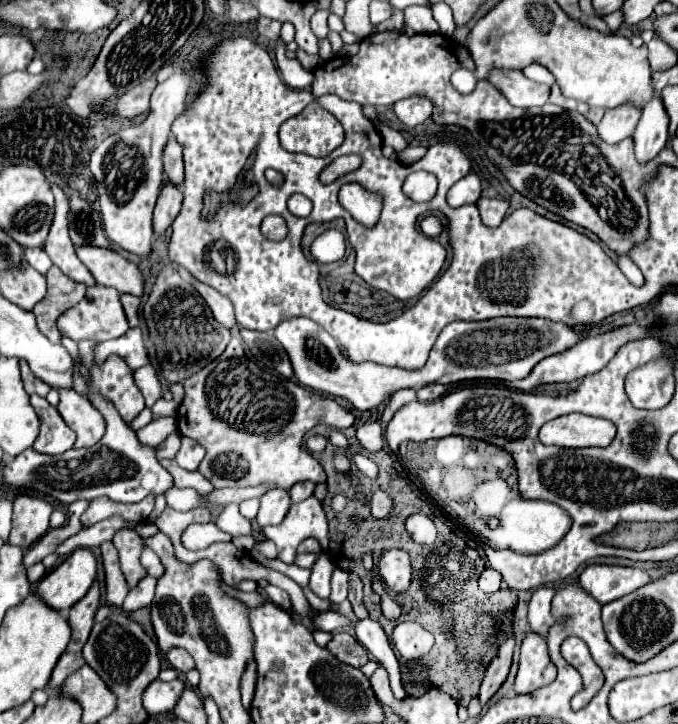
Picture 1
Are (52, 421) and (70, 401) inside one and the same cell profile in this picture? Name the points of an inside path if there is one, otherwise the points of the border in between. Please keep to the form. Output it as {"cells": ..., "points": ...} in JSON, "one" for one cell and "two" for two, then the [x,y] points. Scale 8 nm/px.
{"cells":"two","points":[[57,407],[58,412],[60,412],[60,416],[64,418],[66,424],[68,424],[68,426],[76,433],[77,438],[74,447]]}

